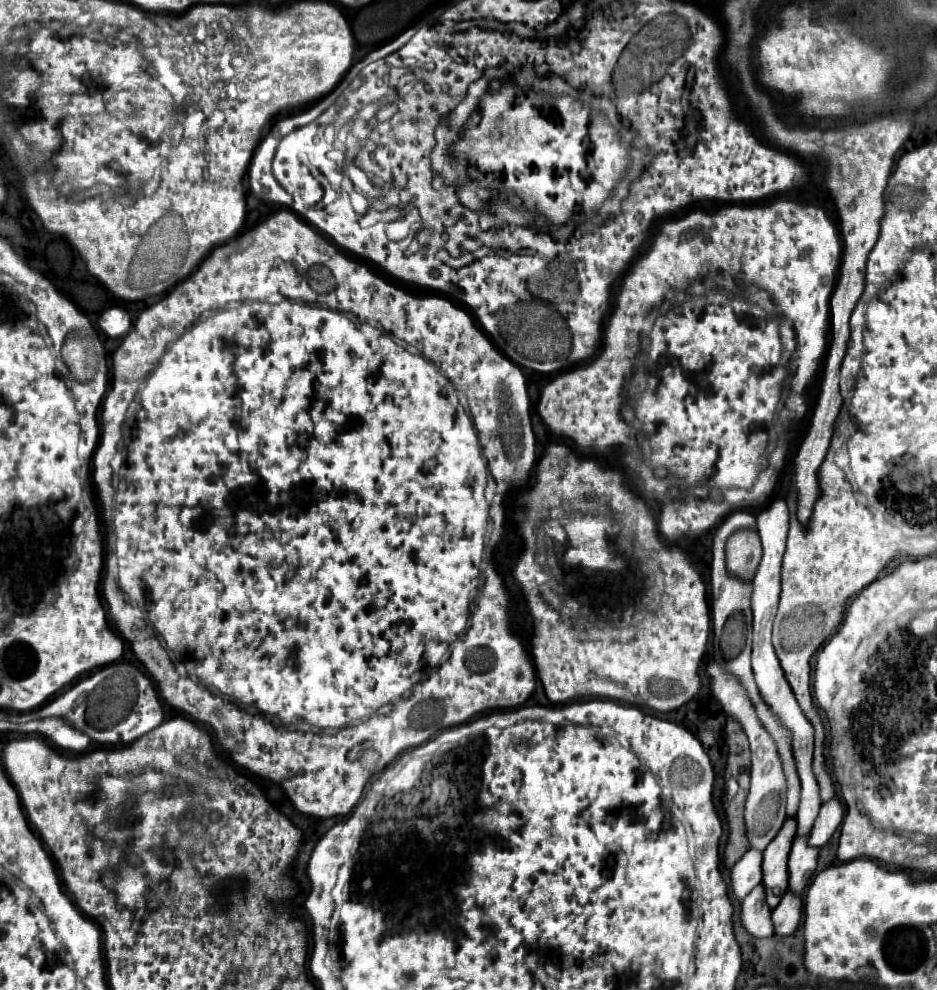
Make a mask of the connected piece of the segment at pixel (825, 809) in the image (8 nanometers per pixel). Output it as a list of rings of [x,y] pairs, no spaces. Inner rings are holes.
[[[833,798],[833,800],[825,802],[821,806],[821,810],[819,810],[819,816],[817,816],[815,824],[813,824],[813,830],[809,834],[807,844],[813,846],[813,848],[825,846],[829,842],[829,838],[833,836],[833,832],[837,830],[837,826],[841,824],[841,820],[843,820],[843,808],[841,808],[839,800]]]

